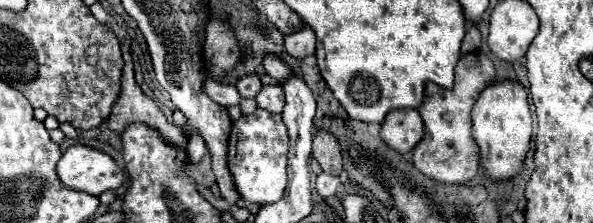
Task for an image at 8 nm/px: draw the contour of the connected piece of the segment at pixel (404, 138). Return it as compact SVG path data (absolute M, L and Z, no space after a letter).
M416 109L390 111L382 123L380 137L398 153L408 153L422 139L424 121Z

